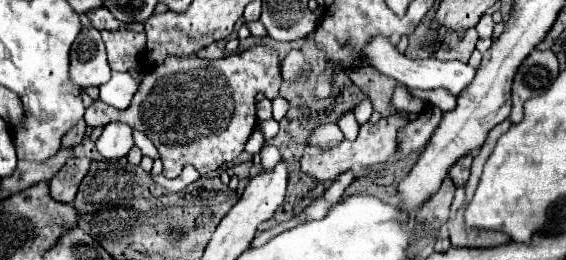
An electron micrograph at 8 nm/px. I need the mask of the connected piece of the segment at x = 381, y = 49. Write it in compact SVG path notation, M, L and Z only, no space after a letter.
M379 36L371 42L367 42L365 52L359 54L359 60L367 62L367 66L373 66L377 72L395 78L399 84L407 86L407 88L421 88L421 90L435 90L435 88L447 88L451 94L459 94L475 76L475 70L469 64L451 60L451 62L441 62L435 58L429 60L409 60L407 56L403 56L397 46L393 46L391 42L385 40L385 36Z

